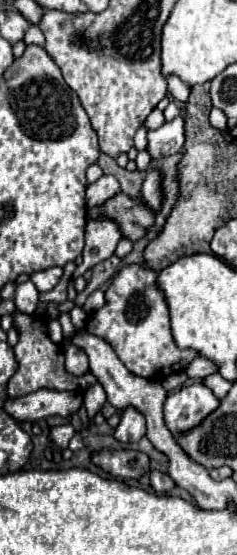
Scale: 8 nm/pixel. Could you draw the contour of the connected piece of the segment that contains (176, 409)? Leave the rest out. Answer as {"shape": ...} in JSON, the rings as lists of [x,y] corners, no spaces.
{"shape":[[[190,382],[164,402],[164,422],[172,434],[184,434],[196,428],[208,414],[220,406],[214,392],[202,382]]]}

